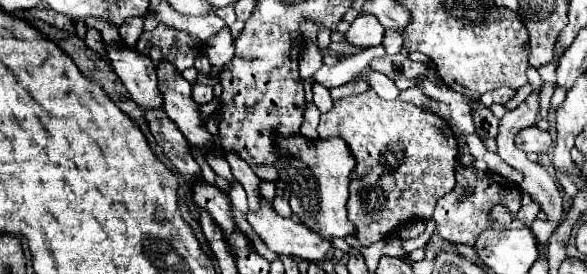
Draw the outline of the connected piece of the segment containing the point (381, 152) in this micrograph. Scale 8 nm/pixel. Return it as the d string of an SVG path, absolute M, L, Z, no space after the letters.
M373 89L363 95L351 95L333 101L331 111L321 115L321 123L317 127L319 137L341 137L351 155L357 159L355 173L351 177L349 189L349 219L357 227L357 241L361 245L371 245L389 237L389 233L411 219L429 219L433 215L435 203L439 197L449 193L455 187L455 167L459 163L457 139L447 125L445 119L439 115L419 109L411 103L399 101L399 109L391 101L383 101Z

